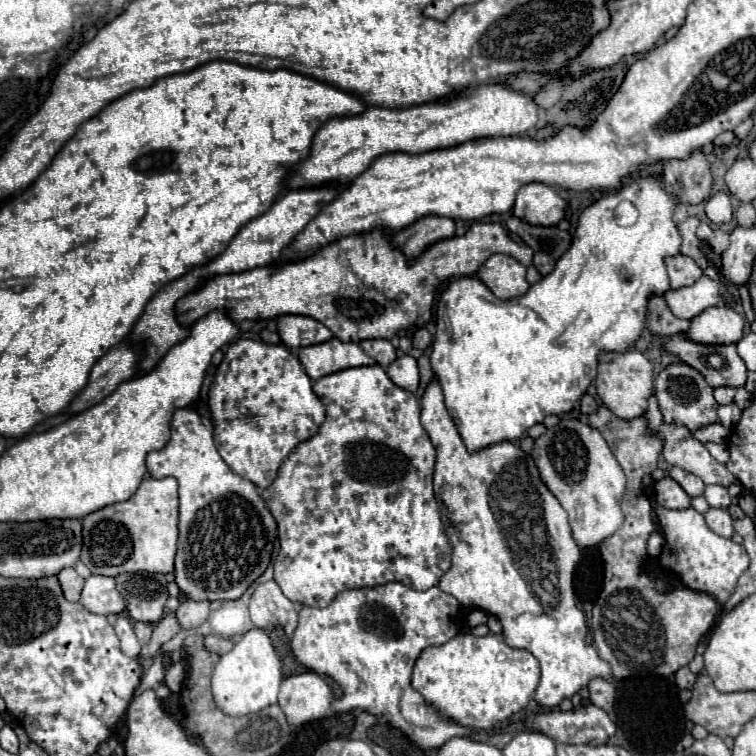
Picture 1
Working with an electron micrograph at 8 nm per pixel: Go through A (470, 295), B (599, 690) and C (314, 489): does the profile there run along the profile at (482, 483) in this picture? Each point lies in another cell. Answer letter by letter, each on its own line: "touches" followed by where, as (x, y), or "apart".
A: touches (457, 427)
B: touches (601, 678)
C: touches (434, 461)

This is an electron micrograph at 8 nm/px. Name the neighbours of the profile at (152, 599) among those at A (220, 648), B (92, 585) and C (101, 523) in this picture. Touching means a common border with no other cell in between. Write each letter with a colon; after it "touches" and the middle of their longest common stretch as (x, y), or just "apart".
A: apart
B: touches (120, 595)
C: touches (140, 571)

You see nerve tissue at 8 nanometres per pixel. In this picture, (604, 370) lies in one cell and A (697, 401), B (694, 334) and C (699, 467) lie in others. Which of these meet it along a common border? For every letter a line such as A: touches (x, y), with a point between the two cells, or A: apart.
A: touches (653, 384)
B: apart
C: touches (647, 404)

